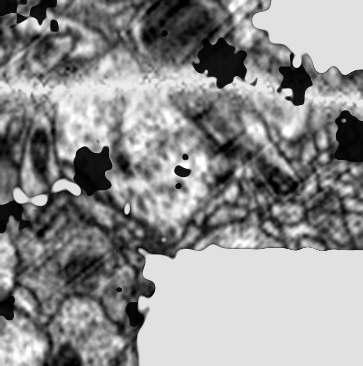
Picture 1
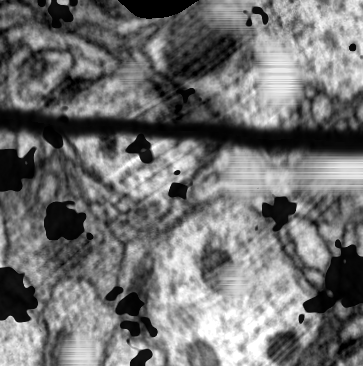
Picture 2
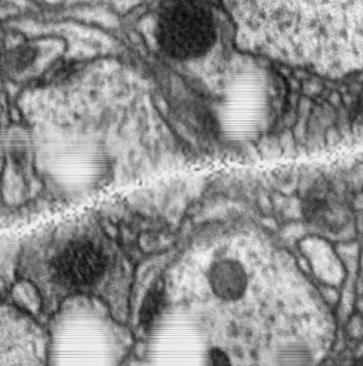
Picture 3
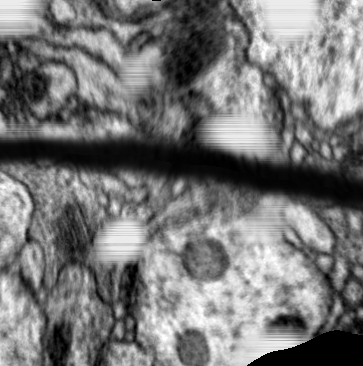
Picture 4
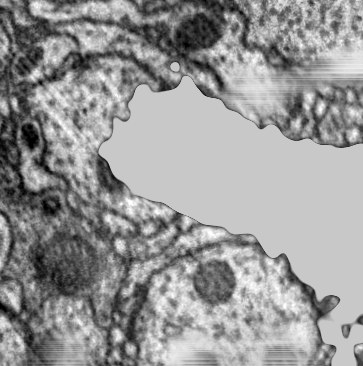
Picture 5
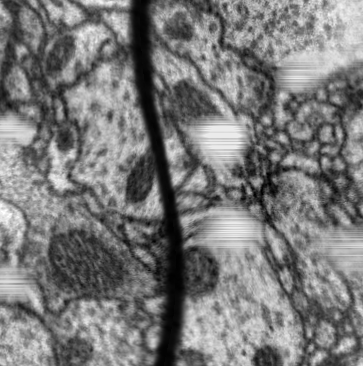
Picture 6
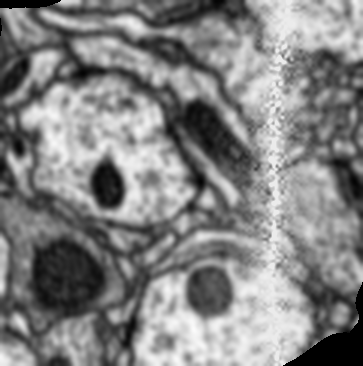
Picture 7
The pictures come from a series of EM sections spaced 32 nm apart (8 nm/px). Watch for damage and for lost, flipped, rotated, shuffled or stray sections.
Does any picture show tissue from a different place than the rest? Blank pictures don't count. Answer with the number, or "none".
none

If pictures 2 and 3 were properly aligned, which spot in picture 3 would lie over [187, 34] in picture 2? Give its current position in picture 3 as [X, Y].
[173, 19]

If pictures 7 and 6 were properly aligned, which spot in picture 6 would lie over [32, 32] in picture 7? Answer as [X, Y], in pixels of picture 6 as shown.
[71, 12]

